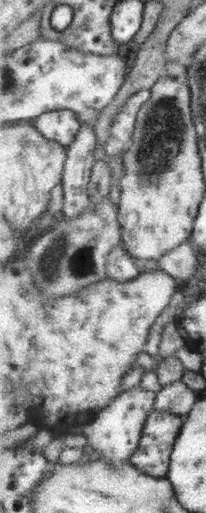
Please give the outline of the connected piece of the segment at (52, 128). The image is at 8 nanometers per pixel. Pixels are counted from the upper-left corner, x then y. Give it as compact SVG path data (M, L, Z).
M61 110L46 112L33 124L46 138L54 139L69 148L81 129L82 122L74 111Z

